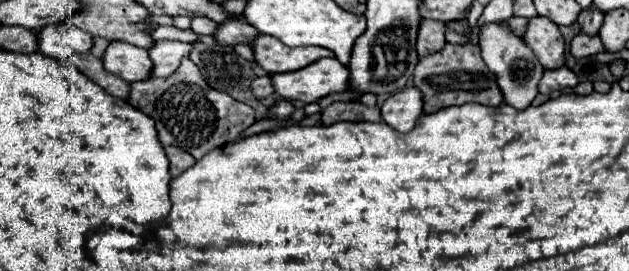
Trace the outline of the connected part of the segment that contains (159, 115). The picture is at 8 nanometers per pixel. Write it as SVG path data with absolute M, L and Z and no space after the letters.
M185 58L171 78L151 78L131 84L129 104L155 120L157 138L163 146L177 146L193 158L203 158L209 150L235 142L243 130L255 122L251 106L233 100L229 94L213 90L201 78L199 68Z

